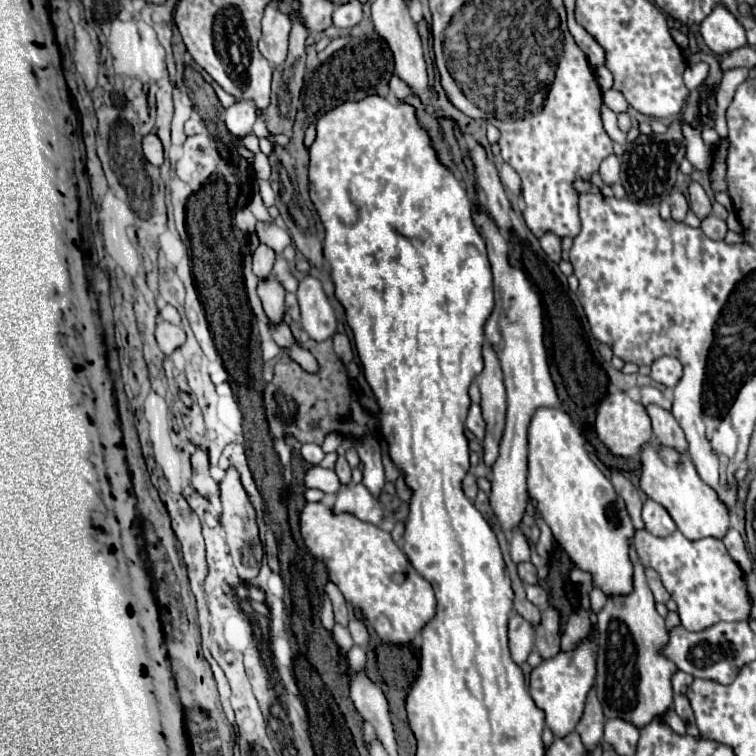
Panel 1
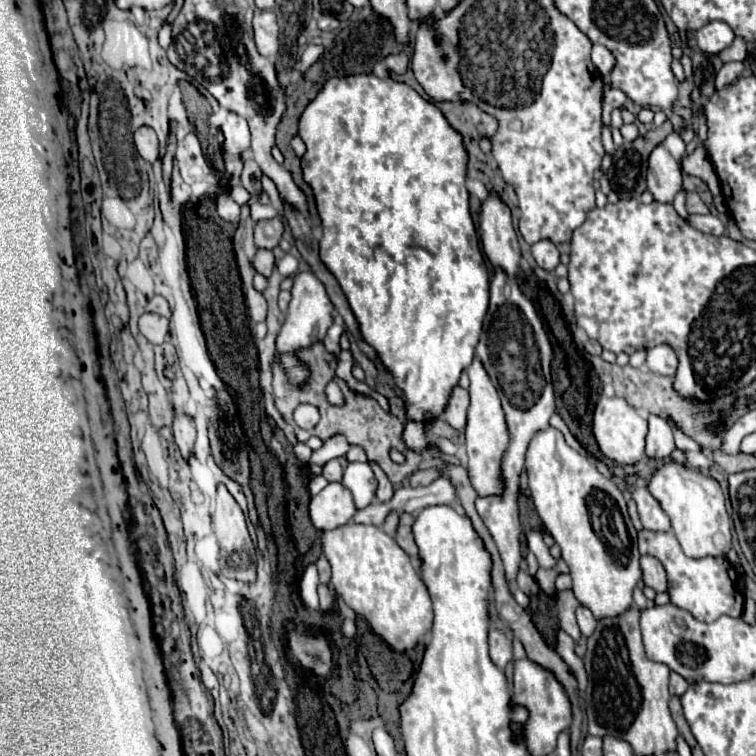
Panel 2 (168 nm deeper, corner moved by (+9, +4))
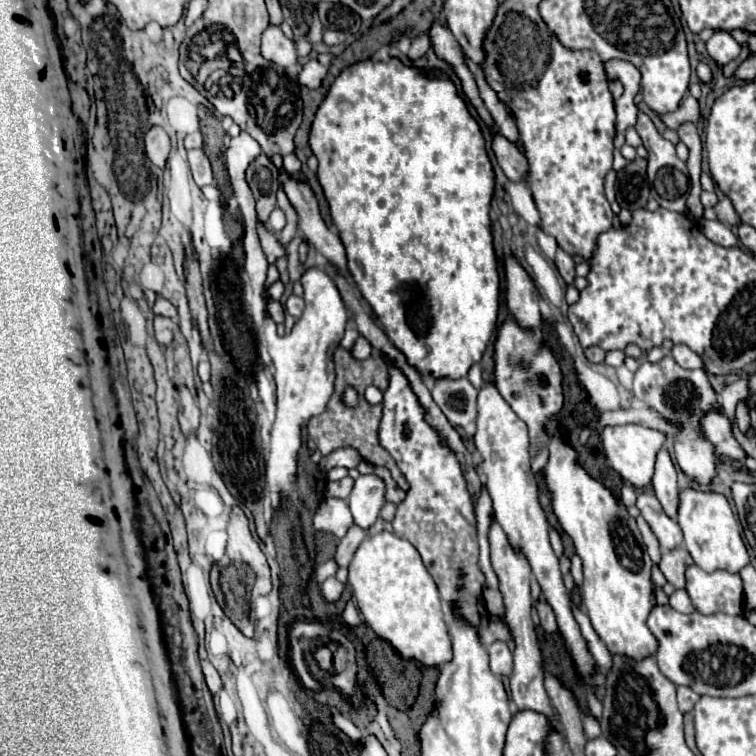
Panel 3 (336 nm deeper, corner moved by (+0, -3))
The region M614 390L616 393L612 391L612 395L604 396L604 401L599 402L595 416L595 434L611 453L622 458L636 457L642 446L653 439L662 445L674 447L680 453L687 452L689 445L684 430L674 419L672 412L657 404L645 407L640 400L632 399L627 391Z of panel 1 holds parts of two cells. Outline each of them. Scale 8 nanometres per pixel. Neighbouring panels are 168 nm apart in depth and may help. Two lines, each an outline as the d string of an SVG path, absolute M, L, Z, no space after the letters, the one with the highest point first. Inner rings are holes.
M614 390L616 393L612 391L612 395L604 396L604 401L598 404L595 416L595 434L602 441L601 443L614 455L621 456L622 458L636 457L642 446L654 439L650 417L648 417L648 412L640 400L632 399L625 390Z
M648 404L646 411L650 417L652 432L657 443L674 447L680 453L687 452L689 445L684 436L684 430L674 419L672 412L657 404Z

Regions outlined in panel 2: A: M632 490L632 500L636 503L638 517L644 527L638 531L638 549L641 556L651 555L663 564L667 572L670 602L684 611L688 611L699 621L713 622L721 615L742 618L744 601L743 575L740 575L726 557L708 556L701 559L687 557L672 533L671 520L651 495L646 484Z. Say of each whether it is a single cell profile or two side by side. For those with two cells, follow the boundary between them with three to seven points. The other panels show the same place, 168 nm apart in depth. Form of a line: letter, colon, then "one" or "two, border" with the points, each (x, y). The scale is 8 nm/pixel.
A: two, border (644, 528), (657, 531), (671, 530)

